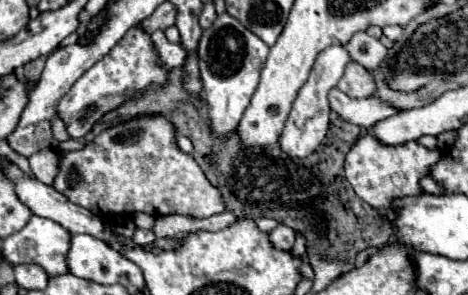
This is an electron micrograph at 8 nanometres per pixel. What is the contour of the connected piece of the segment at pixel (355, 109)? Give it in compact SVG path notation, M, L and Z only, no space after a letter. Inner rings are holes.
M332 89L330 95L330 107L348 123L358 125L360 129L370 129L374 123L388 119L390 115L396 115L400 109L396 107L386 107L382 99L368 97L368 99L350 99L346 93Z

